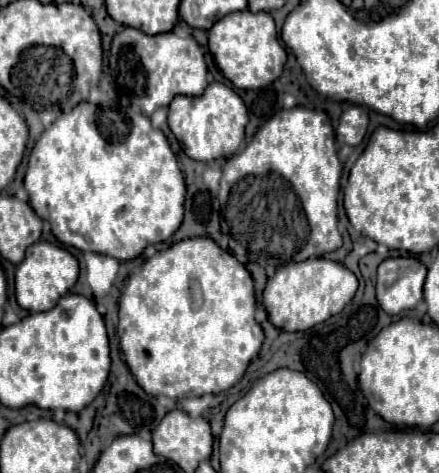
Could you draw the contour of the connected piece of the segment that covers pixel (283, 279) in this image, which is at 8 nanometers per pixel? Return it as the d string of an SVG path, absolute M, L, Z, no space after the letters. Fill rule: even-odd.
M307 259L301 263L291 263L281 267L263 291L263 303L269 313L269 321L283 331L305 331L317 323L327 321L331 315L341 313L341 309L353 299L359 281L353 271L331 259Z

